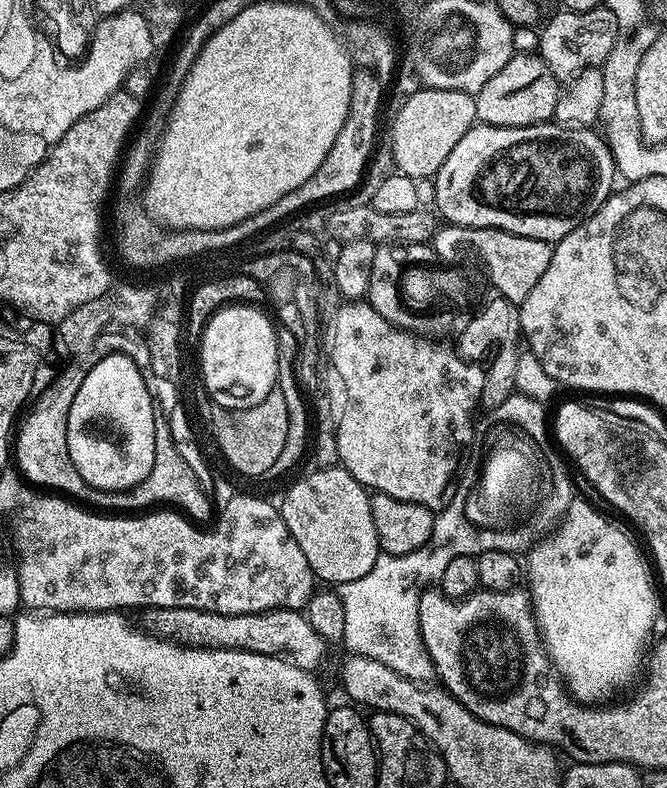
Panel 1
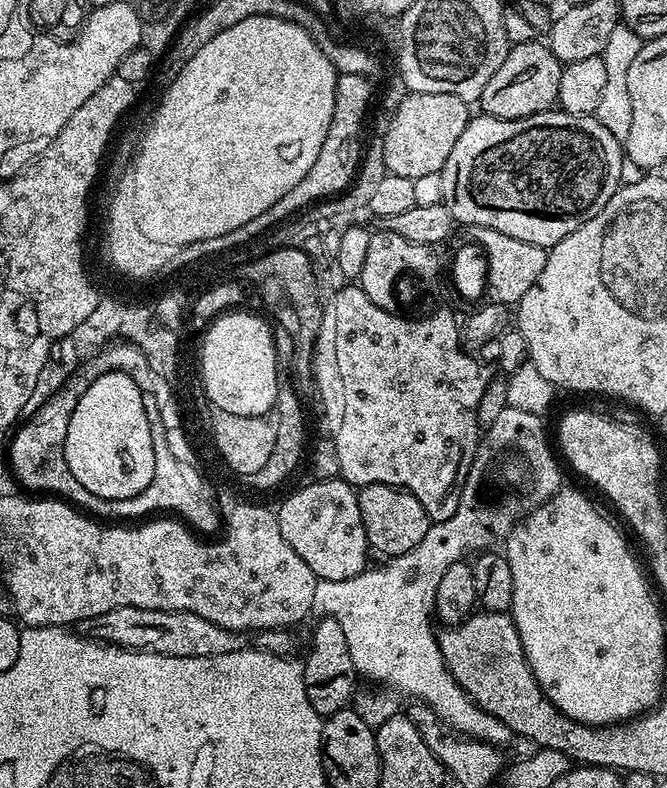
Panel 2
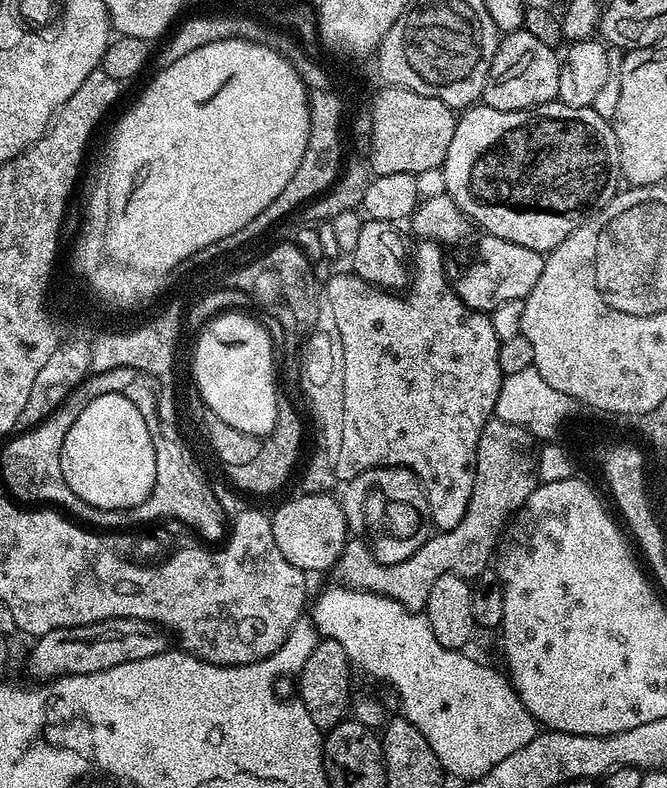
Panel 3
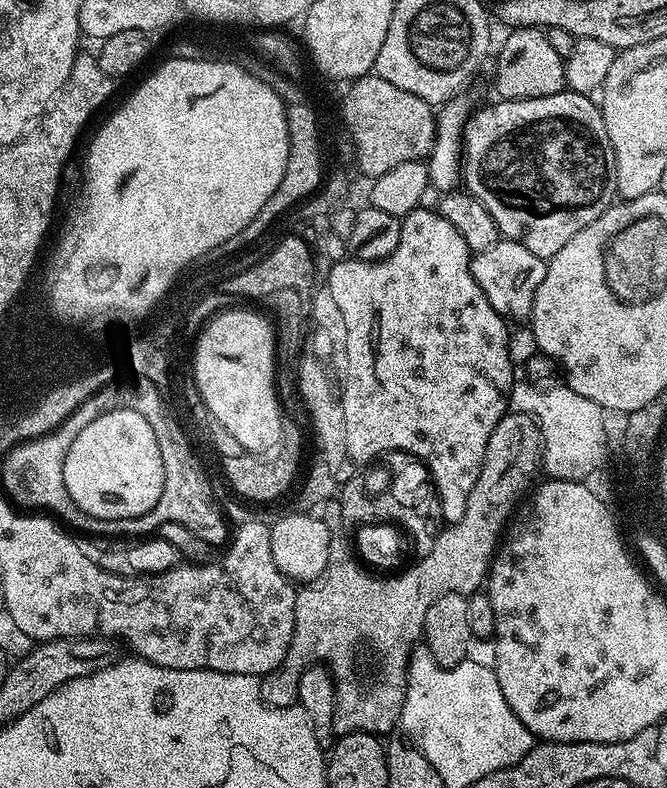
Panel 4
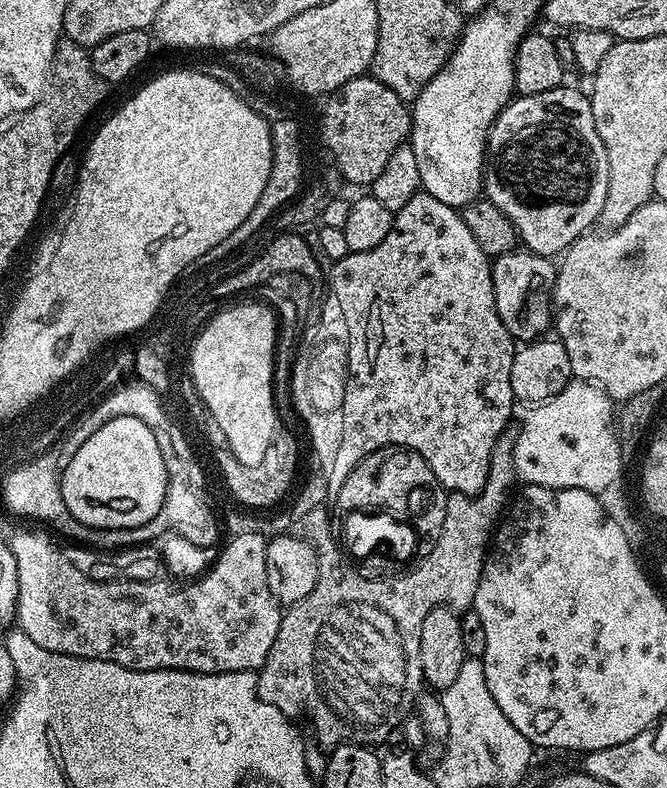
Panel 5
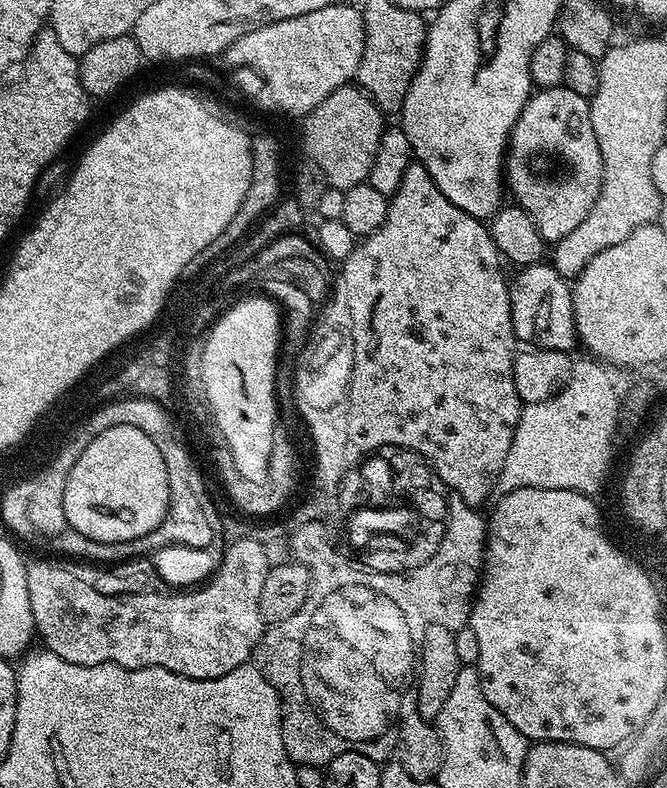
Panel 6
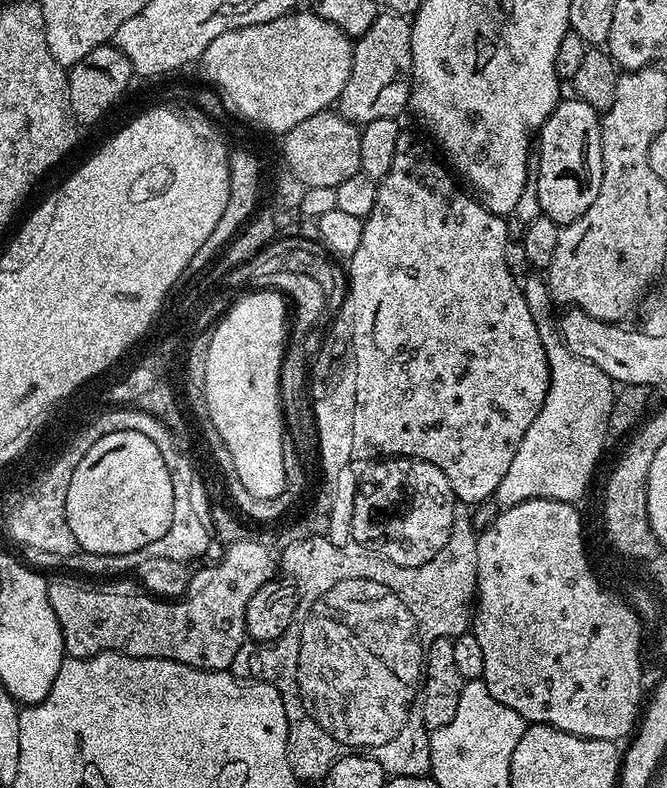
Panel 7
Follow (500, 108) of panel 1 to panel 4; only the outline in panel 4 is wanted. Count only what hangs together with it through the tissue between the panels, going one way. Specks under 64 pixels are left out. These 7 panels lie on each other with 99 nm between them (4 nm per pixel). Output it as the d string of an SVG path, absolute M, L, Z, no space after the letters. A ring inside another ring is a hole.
M514 28L507 33L500 57L496 60L496 96L502 100L546 98L565 91L564 60L550 46L547 31L542 28Z

